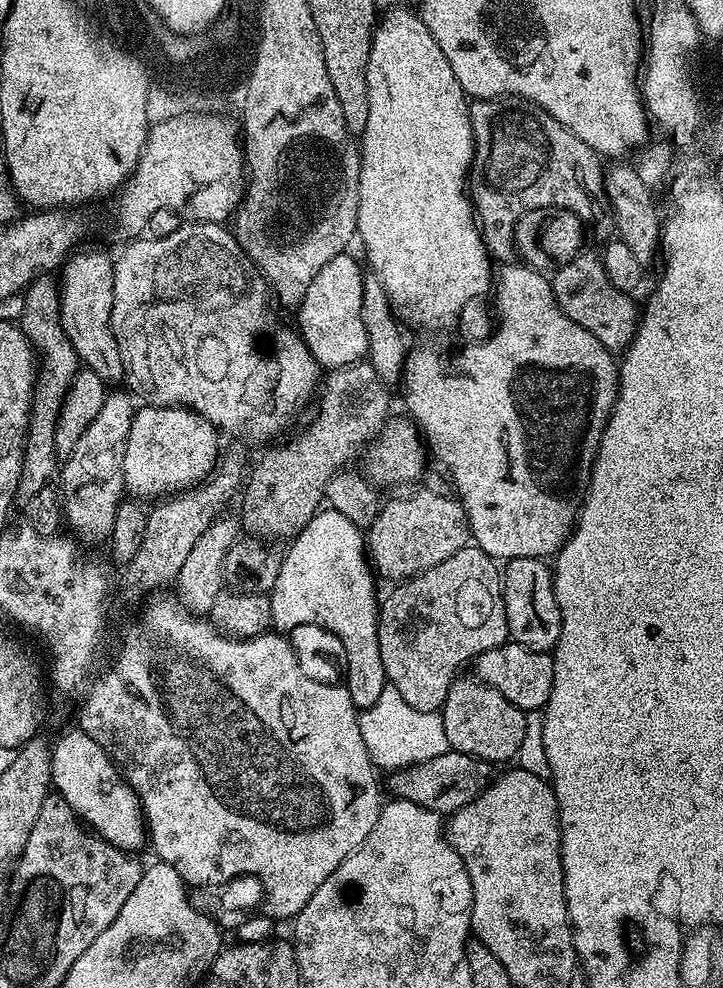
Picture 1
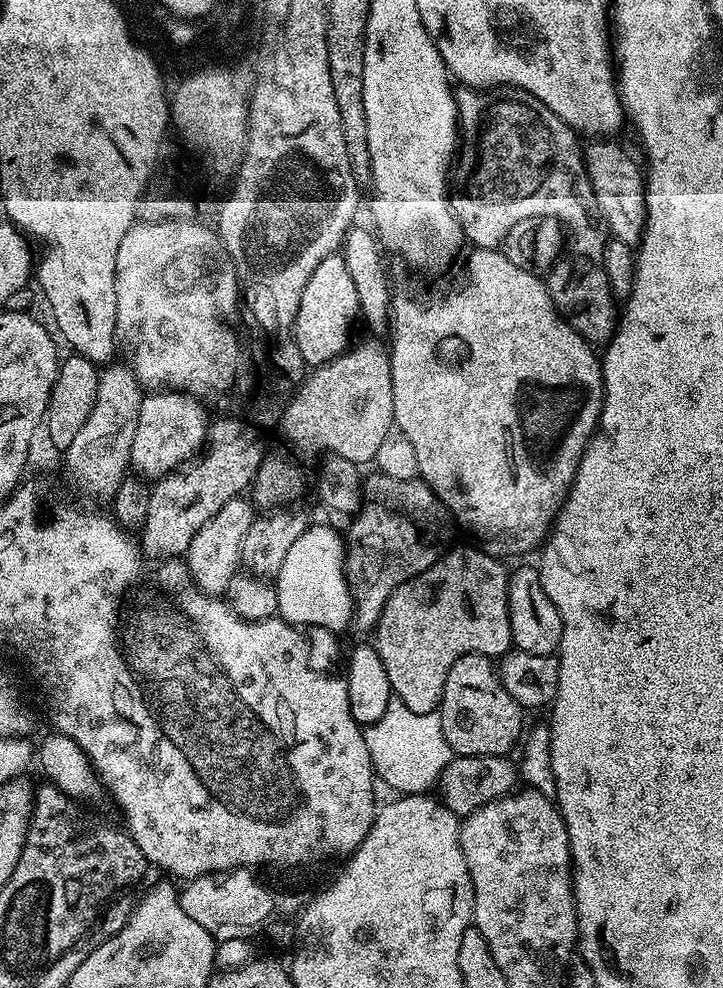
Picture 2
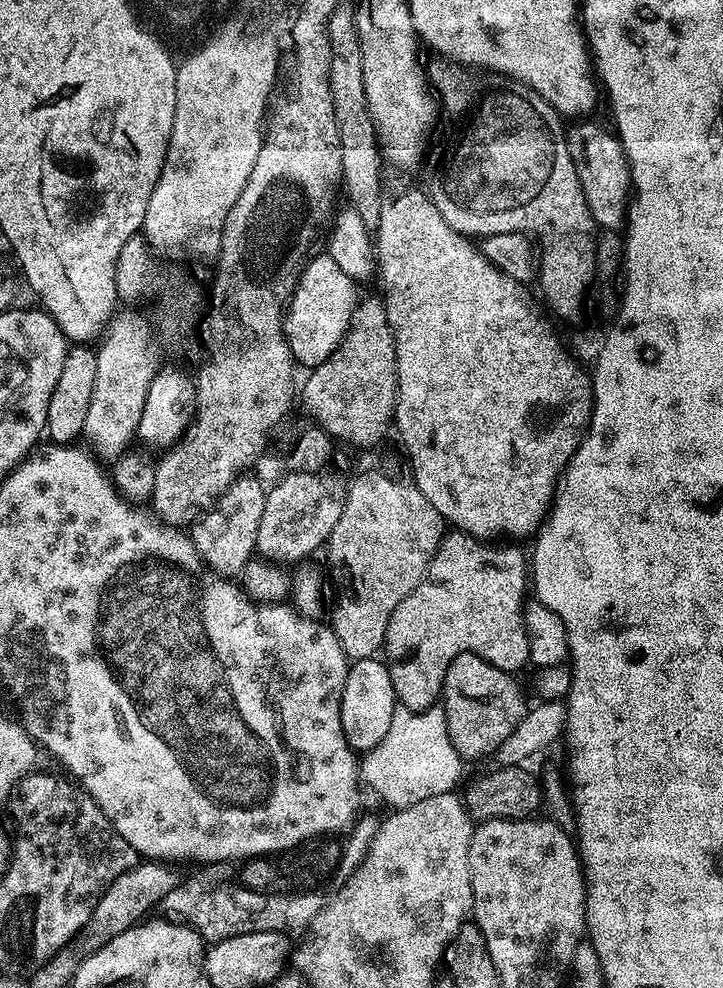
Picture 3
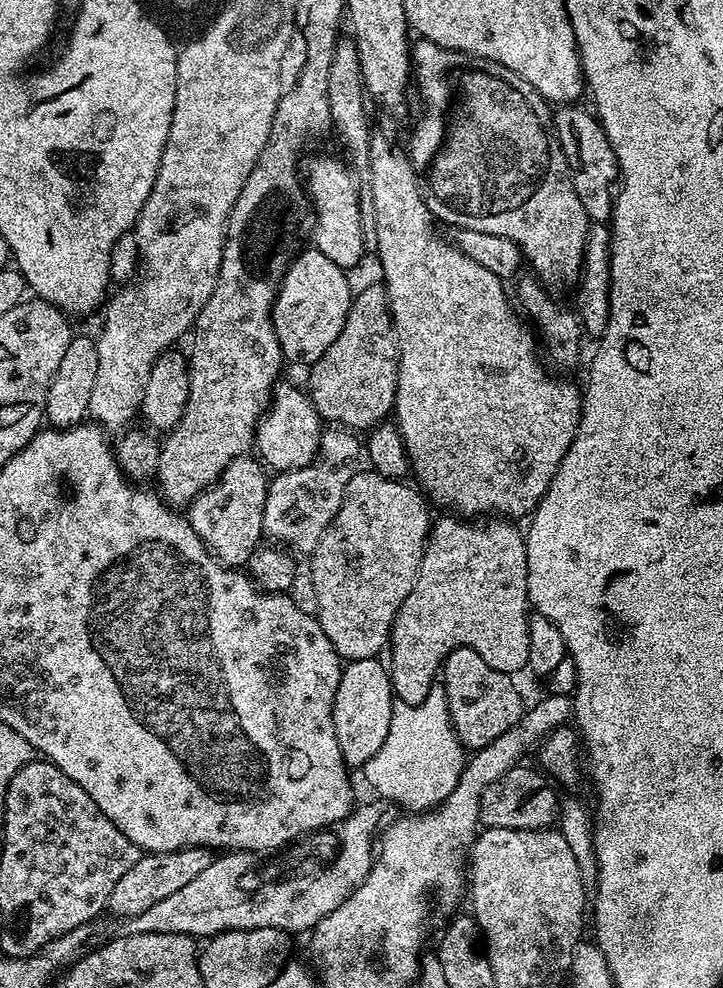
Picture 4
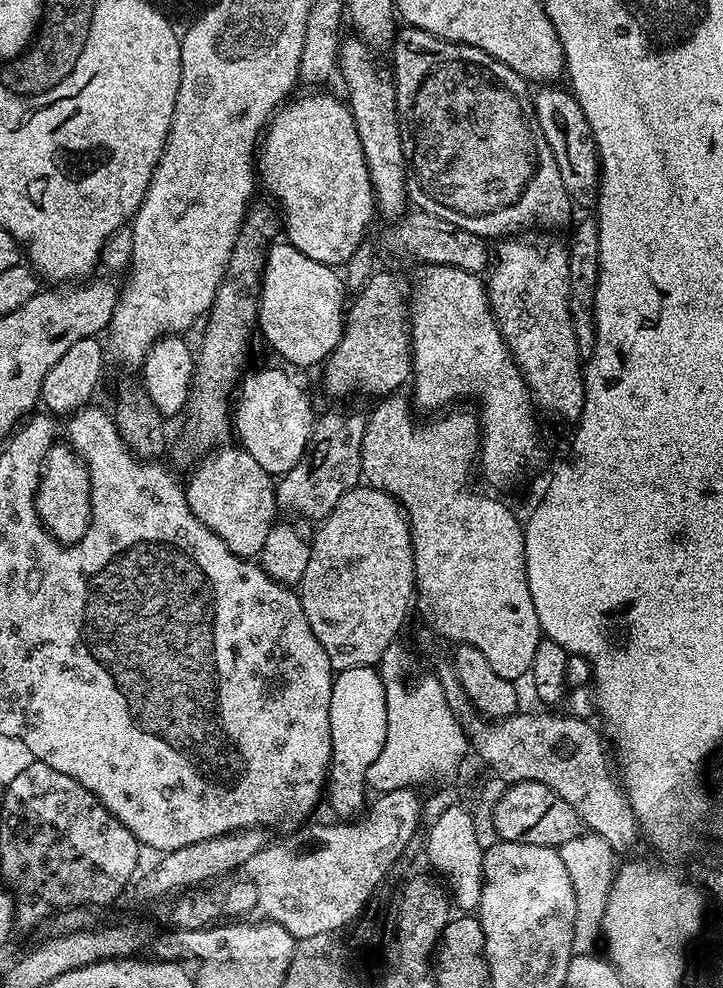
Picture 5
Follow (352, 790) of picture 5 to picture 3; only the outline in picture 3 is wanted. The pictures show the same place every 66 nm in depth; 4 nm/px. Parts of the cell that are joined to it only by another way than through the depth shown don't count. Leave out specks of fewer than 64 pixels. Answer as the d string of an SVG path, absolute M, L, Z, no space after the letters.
M368 656L364 660L354 660L348 665L346 682L342 686L342 728L348 743L357 750L375 748L386 738L386 730L390 730L390 722L394 722L394 714L398 701L394 694L394 682L390 682L390 670L383 659Z

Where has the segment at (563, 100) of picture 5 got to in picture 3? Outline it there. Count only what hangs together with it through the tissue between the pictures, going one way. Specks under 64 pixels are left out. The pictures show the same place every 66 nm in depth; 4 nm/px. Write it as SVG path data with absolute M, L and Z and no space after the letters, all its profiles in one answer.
M588 118L581 119L573 128L567 129L568 149L574 162L574 169L585 194L586 206L601 229L620 228L626 224L628 205L632 191L632 171L620 145L619 136L608 132L600 124L591 124Z

